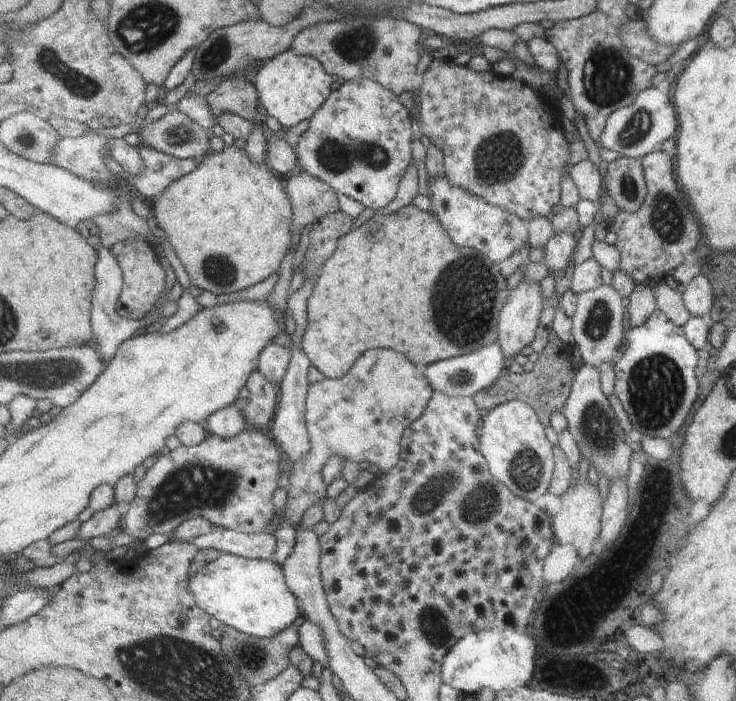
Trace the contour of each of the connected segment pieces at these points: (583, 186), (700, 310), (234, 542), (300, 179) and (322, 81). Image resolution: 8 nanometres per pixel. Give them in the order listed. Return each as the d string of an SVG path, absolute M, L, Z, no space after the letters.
M591 160L575 164L569 174L578 187L580 198L597 203L603 190L603 174L600 167L595 166Z
M696 274L691 281L685 286L681 294L684 308L690 316L707 319L712 304L712 289L705 276Z
M219 528L197 536L192 542L197 549L208 549L214 554L231 554L247 559L274 559L276 537L270 533L248 534Z
M302 170L284 181L292 201L294 222L302 230L324 215L339 211L336 191L323 180Z
M292 49L265 61L256 74L253 75L252 82L255 84L255 88L257 88L257 95L263 115L270 115L285 128L295 127L299 125L299 122L303 122L303 120L310 121L313 119L313 116L320 111L329 99L329 96L332 95L331 90L333 90L331 88L333 80L325 72L321 62L316 57L297 55Z

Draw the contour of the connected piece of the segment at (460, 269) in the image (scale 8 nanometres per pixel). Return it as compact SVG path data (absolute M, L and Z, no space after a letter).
M412 203L395 213L374 215L367 222L364 222L361 227L341 236L335 255L323 266L322 270L320 280L317 285L313 286L313 292L307 302L307 326L302 337L302 350L311 360L312 366L327 377L341 379L346 376L347 372L351 370L351 366L357 362L357 358L363 352L367 352L369 348L397 348L397 352L405 352L405 356L409 356L409 360L413 360L415 365L423 368L446 359L476 352L498 340L500 315L509 297L507 278L501 276L497 264L493 263L485 254L468 247L457 247L453 244L450 234L445 231L437 216L417 208Z

